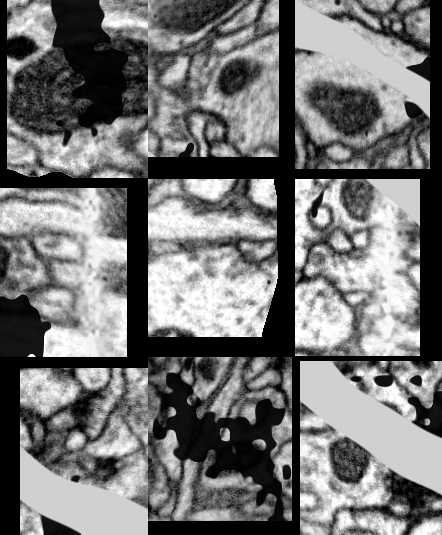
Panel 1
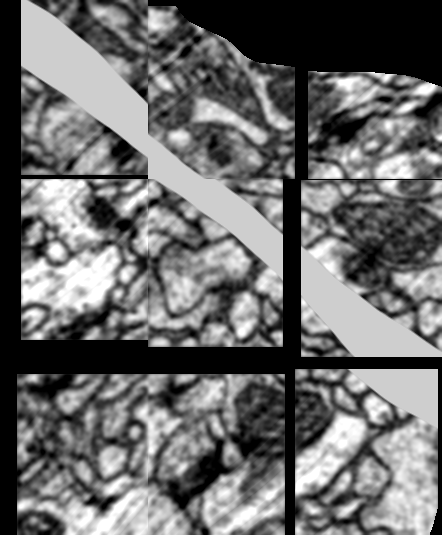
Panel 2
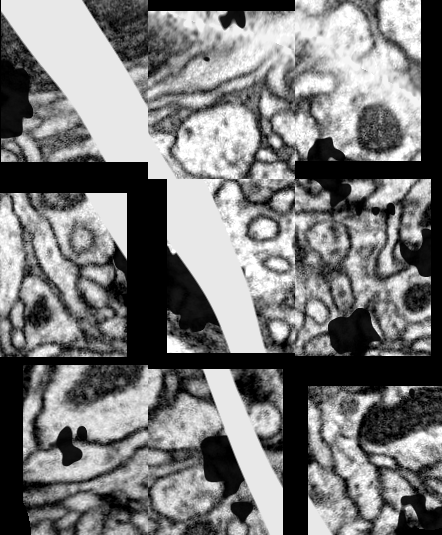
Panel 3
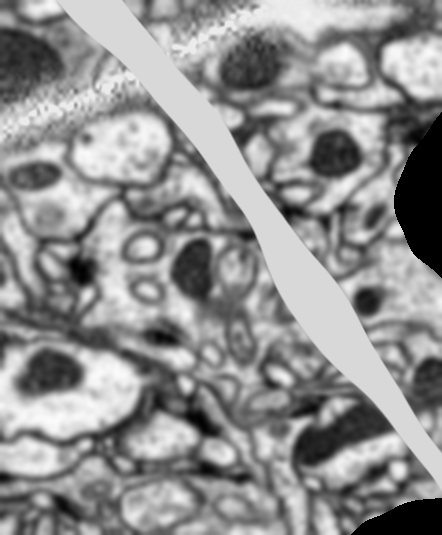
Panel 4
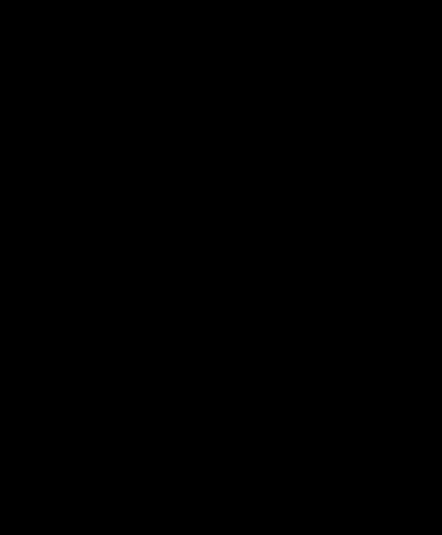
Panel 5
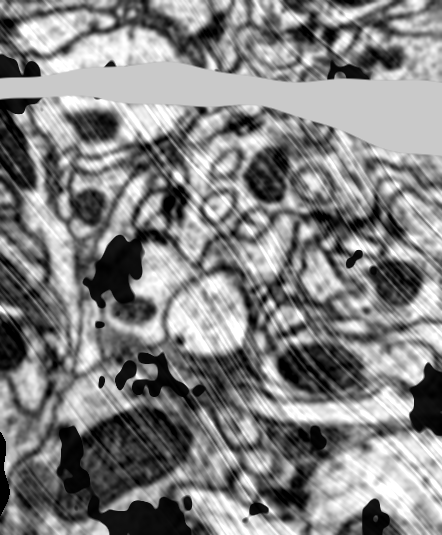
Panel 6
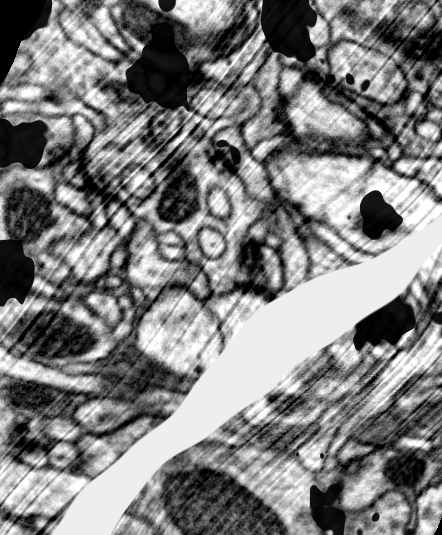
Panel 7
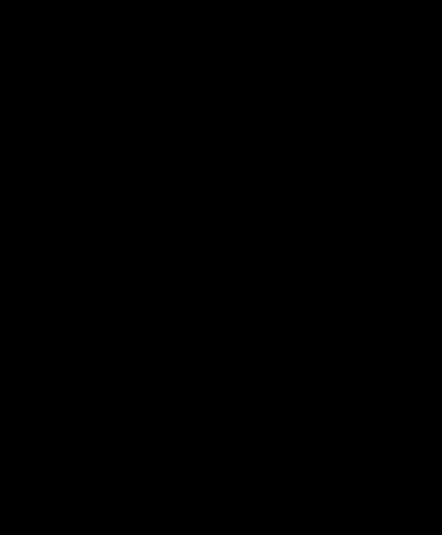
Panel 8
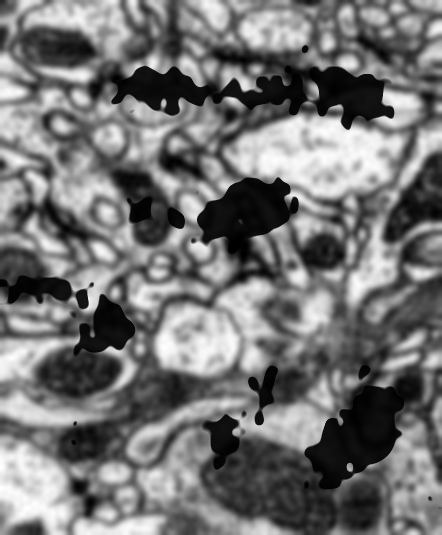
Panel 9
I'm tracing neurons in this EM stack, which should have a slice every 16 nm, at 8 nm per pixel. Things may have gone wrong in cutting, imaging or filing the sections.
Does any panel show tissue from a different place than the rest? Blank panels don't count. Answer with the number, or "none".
2

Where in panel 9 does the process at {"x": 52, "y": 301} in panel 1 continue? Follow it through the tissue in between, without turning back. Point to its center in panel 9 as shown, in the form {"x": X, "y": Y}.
{"x": 127, "y": 498}

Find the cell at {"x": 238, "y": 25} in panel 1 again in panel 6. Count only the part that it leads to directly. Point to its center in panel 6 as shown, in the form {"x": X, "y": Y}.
{"x": 414, "y": 3}

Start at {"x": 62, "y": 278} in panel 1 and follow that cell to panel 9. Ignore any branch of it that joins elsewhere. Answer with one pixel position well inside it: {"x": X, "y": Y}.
{"x": 113, "y": 473}

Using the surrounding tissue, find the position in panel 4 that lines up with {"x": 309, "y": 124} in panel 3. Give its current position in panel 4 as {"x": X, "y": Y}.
{"x": 262, "y": 146}

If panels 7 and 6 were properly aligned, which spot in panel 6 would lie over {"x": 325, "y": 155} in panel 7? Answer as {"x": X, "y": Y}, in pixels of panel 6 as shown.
{"x": 166, "y": 36}

